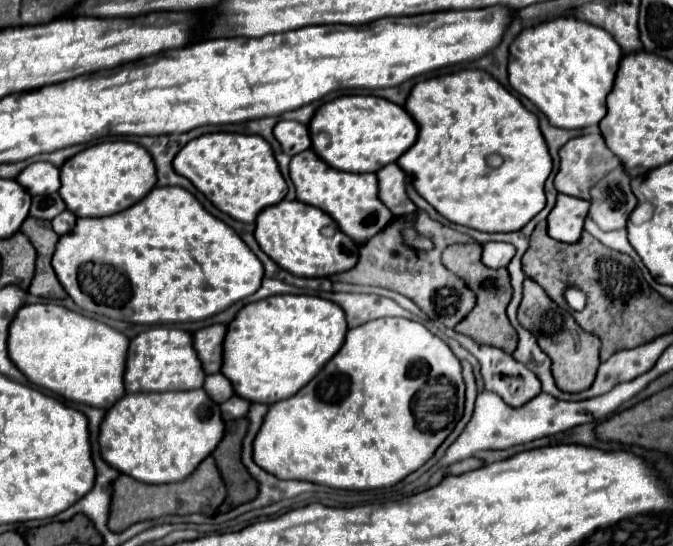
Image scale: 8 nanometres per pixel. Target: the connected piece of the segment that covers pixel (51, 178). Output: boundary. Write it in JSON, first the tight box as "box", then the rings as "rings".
{"box":[18,162,60,196],"rings":[[[34,162],[18,174],[18,184],[24,186],[32,196],[52,194],[60,188],[60,170],[50,162]]]}

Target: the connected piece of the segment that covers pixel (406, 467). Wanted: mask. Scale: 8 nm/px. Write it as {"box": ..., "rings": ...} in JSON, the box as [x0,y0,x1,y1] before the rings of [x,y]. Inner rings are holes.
{"box":[254,318,466,490],"rings":[[[378,318],[348,332],[340,354],[320,370],[304,390],[270,406],[260,434],[254,440],[254,462],[284,480],[308,480],[342,490],[374,490],[398,484],[426,464],[436,448],[462,418],[466,384],[462,364],[450,346],[420,322],[404,318]],[[446,378],[452,384],[452,404],[440,406],[438,418],[430,410],[416,414],[416,394],[428,380]]]}

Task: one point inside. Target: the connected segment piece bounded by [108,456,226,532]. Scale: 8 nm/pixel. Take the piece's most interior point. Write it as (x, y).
(204, 490)

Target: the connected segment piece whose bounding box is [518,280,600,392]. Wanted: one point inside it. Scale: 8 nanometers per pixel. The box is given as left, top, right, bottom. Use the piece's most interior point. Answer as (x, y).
(574, 354)

